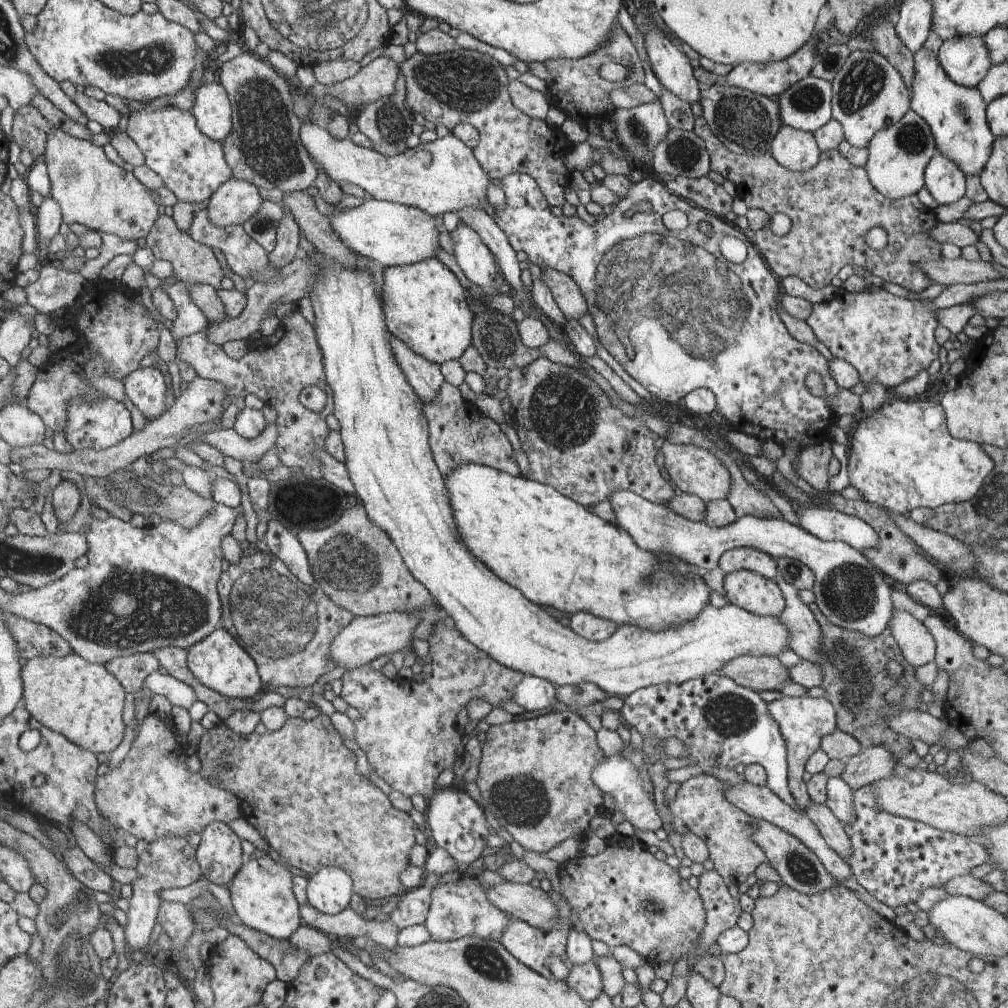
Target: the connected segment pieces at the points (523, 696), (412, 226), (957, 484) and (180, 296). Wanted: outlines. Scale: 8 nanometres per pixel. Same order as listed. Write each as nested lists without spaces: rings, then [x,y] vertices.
[[[525,675],[517,684],[512,699],[527,711],[540,712],[556,704],[557,688],[550,680]]]
[[[374,198],[353,208],[345,208],[334,211],[330,216],[330,232],[338,237],[341,242],[356,255],[368,258],[384,267],[405,266],[435,258],[438,254],[438,230],[436,229],[437,219],[421,209],[392,203]]]
[[[873,382],[865,385],[867,386],[866,390],[859,396],[861,400],[861,414],[859,415],[859,421],[853,428],[854,430],[849,434],[850,442],[847,448],[847,467],[850,486],[854,487],[861,494],[862,498],[866,499],[868,502],[879,504],[894,513],[906,516],[908,516],[909,512],[914,510],[914,508],[922,508],[922,506],[935,509],[946,503],[951,503],[955,506],[962,501],[973,501],[977,490],[983,483],[984,477],[992,470],[995,463],[990,458],[990,455],[981,447],[981,444],[975,443],[974,441],[967,441],[966,439],[957,439],[949,433],[942,403],[923,400],[922,398],[904,399],[901,396],[898,398],[892,398],[890,401],[886,398],[887,388],[883,384]]]
[[[178,281],[174,286],[163,284],[161,287],[170,296],[177,311],[177,318],[171,328],[171,335],[176,344],[180,338],[188,338],[194,333],[205,331],[210,326],[206,316],[192,302],[186,283]]]

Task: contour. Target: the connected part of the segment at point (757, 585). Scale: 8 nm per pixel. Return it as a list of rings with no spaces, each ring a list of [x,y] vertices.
[[[742,569],[723,578],[728,602],[757,615],[779,617],[785,610],[785,597],[775,580]]]

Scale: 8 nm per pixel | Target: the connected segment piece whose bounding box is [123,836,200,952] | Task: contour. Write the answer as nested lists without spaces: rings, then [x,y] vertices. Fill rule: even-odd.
[[[166,836],[165,839],[154,840],[139,856],[136,870],[140,877],[132,883],[132,898],[125,903],[127,922],[124,929],[124,940],[128,952],[133,950],[146,951],[151,930],[157,920],[160,909],[159,892],[168,888],[186,887],[198,878],[199,867],[195,858],[195,849],[188,843],[188,838],[182,836]]]

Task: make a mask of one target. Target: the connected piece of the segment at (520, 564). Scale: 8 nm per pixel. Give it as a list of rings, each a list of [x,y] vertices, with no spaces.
[[[468,463],[463,464],[452,475],[446,477],[447,485],[449,486],[450,501],[453,506],[454,517],[457,518],[458,529],[462,534],[462,540],[474,552],[474,556],[478,556],[478,560],[484,561],[484,564],[498,575],[503,581],[514,588],[520,589],[524,595],[533,601],[534,604],[542,606],[552,606],[560,612],[574,614],[578,611],[590,611],[594,616],[599,616],[611,621],[617,625],[633,624],[643,629],[651,631],[665,631],[670,627],[681,627],[681,624],[693,622],[700,615],[700,612],[708,606],[710,590],[706,581],[701,575],[692,575],[691,573],[680,572],[678,568],[670,568],[665,560],[658,558],[656,554],[650,551],[643,550],[618,524],[612,524],[605,521],[602,517],[590,512],[585,505],[578,504],[563,493],[559,493],[557,489],[550,485],[542,484],[541,482],[528,479],[522,476],[512,476],[510,473],[498,470],[497,468],[489,467],[488,465]]]

